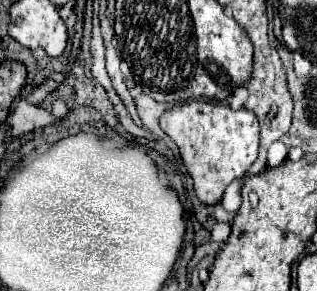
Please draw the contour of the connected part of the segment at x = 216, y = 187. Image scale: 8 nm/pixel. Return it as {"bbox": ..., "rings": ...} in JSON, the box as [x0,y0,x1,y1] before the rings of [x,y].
{"bbox":[160,102,258,206],"rings":[[[186,102],[168,110],[160,118],[160,126],[180,148],[182,162],[194,180],[196,196],[206,206],[218,204],[226,186],[234,178],[242,178],[258,158],[258,118],[248,108],[232,110],[212,102]]]}

